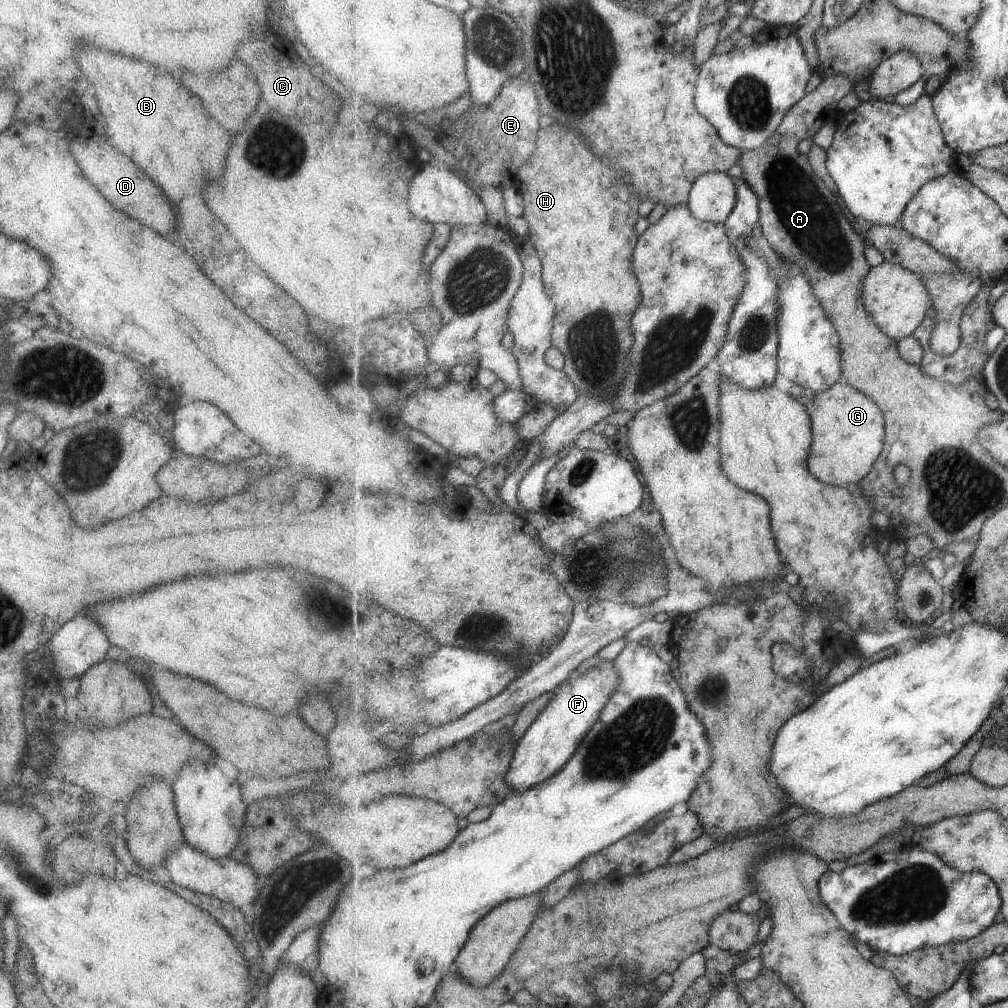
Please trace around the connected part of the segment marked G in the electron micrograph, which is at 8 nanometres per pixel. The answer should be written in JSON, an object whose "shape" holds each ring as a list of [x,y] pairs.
{"shape":[[[846,380],[827,392],[816,393],[806,404],[811,415],[814,441],[811,445],[811,474],[827,485],[845,486],[862,481],[874,468],[886,442],[886,422],[878,403],[849,386]]]}

